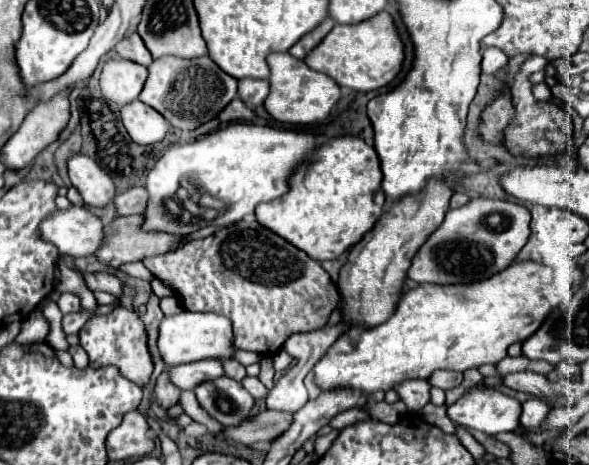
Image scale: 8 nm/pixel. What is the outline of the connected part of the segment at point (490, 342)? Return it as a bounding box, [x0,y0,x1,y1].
[315,260,561,396]

